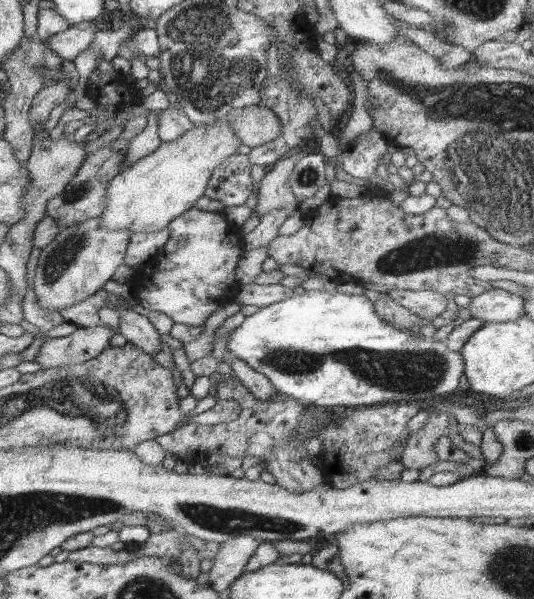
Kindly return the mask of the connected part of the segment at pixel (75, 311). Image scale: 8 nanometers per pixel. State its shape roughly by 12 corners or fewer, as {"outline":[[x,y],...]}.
{"outline":[[97,290],[92,296],[60,310],[66,323],[92,327],[106,306],[109,293]]}

